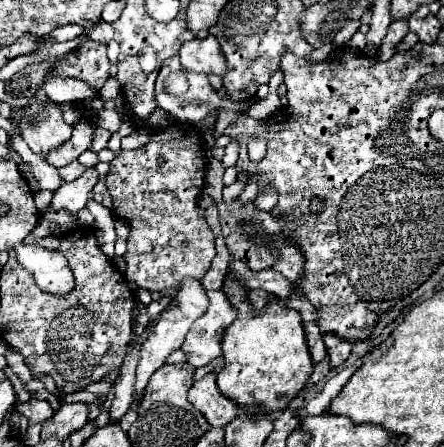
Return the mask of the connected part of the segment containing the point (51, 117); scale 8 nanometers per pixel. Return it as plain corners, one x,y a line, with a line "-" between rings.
33,101
23,107
19,129
29,149
43,157
51,147
65,143
71,137
73,127
63,121
63,113
57,103

